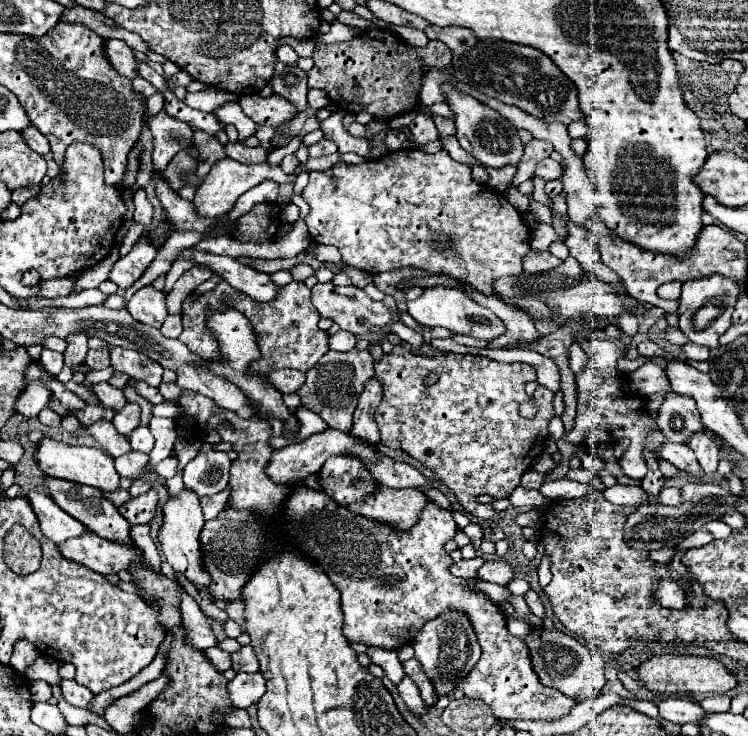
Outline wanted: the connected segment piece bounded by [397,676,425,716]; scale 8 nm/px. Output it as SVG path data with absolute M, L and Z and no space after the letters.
M405 676L403 680L401 680L401 684L397 684L397 690L399 690L399 694L401 694L401 698L405 700L405 704L413 710L413 712L417 712L419 716L425 716L425 706L421 704L421 698L419 698L419 690L417 690L417 686L411 682L411 678L409 676Z

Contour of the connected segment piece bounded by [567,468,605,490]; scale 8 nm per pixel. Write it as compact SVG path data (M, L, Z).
M587 468L569 470L567 478L569 478L569 480L583 482L583 484L587 484L589 488L597 488L597 490L603 490L603 488L605 488L605 486L603 486L603 482L601 482L601 478L597 478L597 472L591 472L591 470L587 470Z

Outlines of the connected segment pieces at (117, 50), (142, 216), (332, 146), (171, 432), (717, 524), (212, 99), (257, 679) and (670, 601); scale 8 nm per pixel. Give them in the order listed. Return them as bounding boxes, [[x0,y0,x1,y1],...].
[[105,40,139,78],[133,190,153,228],[309,138,337,158],[149,416,177,464],[703,520,731,538],[185,88,239,112],[229,672,265,708],[655,578,687,610]]

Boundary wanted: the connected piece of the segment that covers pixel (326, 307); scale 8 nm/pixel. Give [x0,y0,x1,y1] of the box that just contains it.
[313,282,391,336]

